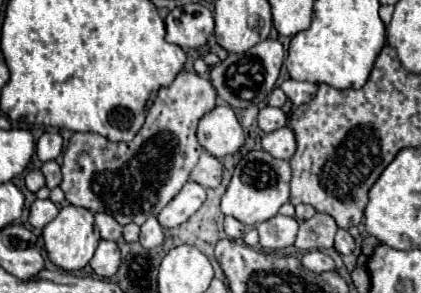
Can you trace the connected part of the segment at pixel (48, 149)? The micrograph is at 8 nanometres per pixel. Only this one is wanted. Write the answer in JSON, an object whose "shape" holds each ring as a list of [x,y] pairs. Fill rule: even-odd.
{"shape":[[[44,133],[36,143],[36,153],[38,153],[38,159],[42,163],[56,159],[62,153],[62,137],[60,137],[60,133]]]}

